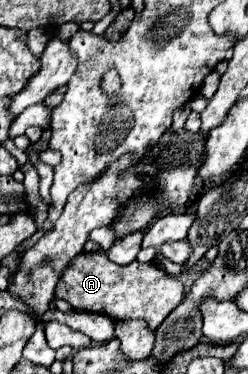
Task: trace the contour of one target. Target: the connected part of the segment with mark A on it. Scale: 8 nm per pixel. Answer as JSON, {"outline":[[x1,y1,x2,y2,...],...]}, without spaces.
{"outline":[[101,252,77,254,73,258,73,264,67,264,65,272,61,272,55,294,57,298,67,300,73,310,97,314,103,312,113,320,145,318,151,330,155,330,185,296,183,284,177,278,161,272,155,264,133,262,129,266,119,266,109,262]]}

